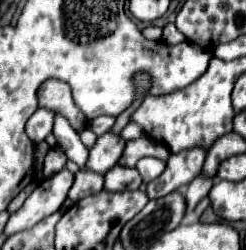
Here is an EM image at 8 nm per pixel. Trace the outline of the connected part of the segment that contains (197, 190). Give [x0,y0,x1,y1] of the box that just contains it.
[185,175,213,214]

